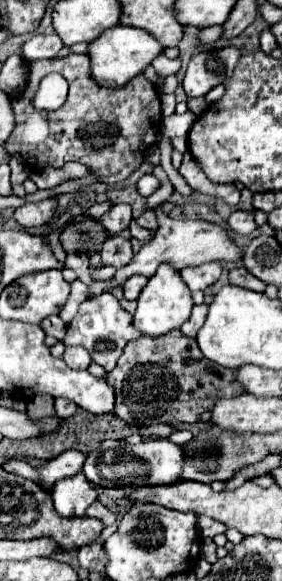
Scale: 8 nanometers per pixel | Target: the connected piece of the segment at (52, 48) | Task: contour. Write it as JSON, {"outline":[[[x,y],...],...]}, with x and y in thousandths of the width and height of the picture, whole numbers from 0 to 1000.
{"outline":[[[117,57],[110,67],[82,74],[82,102],[96,102],[103,108],[131,102],[188,102],[216,88],[216,81],[223,81],[223,71],[202,57],[188,60]]]}

